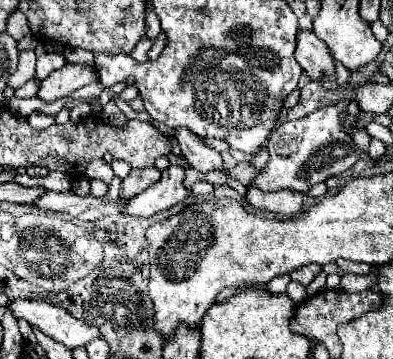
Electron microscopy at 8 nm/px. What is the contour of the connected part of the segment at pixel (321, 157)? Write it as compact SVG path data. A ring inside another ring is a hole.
M342 99L338 103L326 105L316 109L304 119L282 123L268 139L270 161L266 163L264 171L254 181L256 187L264 191L278 191L278 189L294 189L300 193L308 193L314 183L326 181L328 177L340 175L342 171L350 169L356 161L364 159L364 151L360 151L348 133L342 133L341 118L347 113L348 101Z

